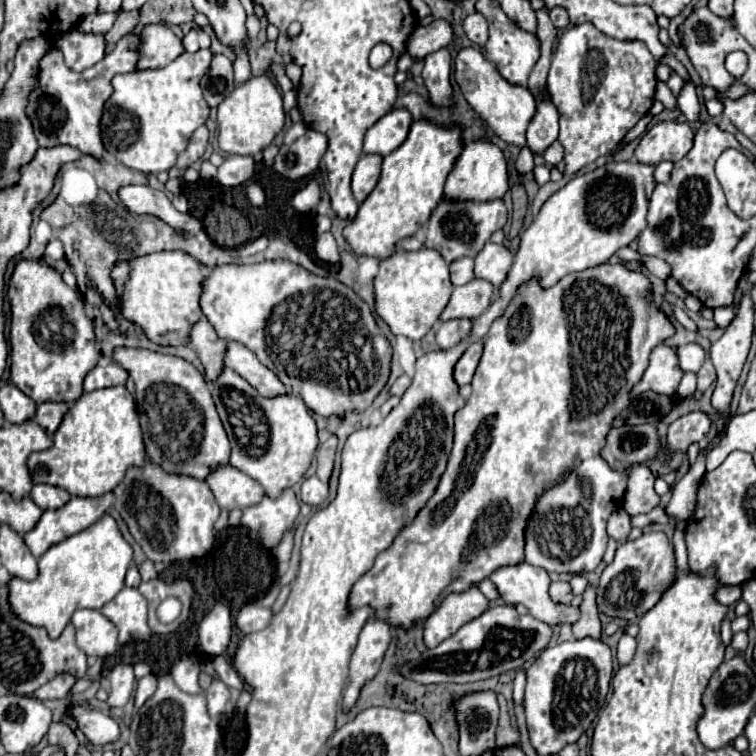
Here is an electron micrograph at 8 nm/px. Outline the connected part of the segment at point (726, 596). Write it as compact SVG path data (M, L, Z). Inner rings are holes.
M717 587L715 591L715 599L721 603L721 605L735 605L739 599L741 599L741 589L739 587Z

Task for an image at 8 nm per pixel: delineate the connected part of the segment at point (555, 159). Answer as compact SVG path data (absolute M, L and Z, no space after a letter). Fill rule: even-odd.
M555 141L555 143L545 151L543 159L545 159L549 165L553 165L553 167L555 167L555 165L563 159L563 147L561 147L561 143L559 143L559 141Z

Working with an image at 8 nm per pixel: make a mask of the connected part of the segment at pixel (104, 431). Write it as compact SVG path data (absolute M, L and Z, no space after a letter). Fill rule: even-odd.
M125 385L83 393L63 417L53 435L53 447L33 453L27 461L33 483L49 483L77 497L101 497L111 493L129 467L145 465L145 443L133 395Z

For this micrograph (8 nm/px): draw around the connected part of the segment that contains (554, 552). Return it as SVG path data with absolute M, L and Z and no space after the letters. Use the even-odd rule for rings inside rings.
M601 457L583 459L561 485L539 497L535 515L531 515L531 523L527 525L525 561L549 573L593 571L607 549L607 519L621 507L625 489L627 475L623 471L611 471Z

